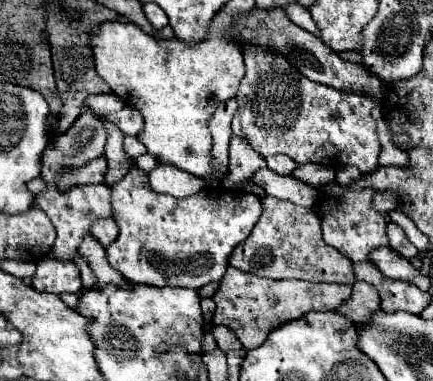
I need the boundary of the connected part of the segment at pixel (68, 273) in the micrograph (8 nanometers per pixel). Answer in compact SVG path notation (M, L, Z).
M41 260L37 264L37 272L31 284L37 292L49 294L79 294L81 292L81 278L79 268L75 264L63 264L59 260Z

